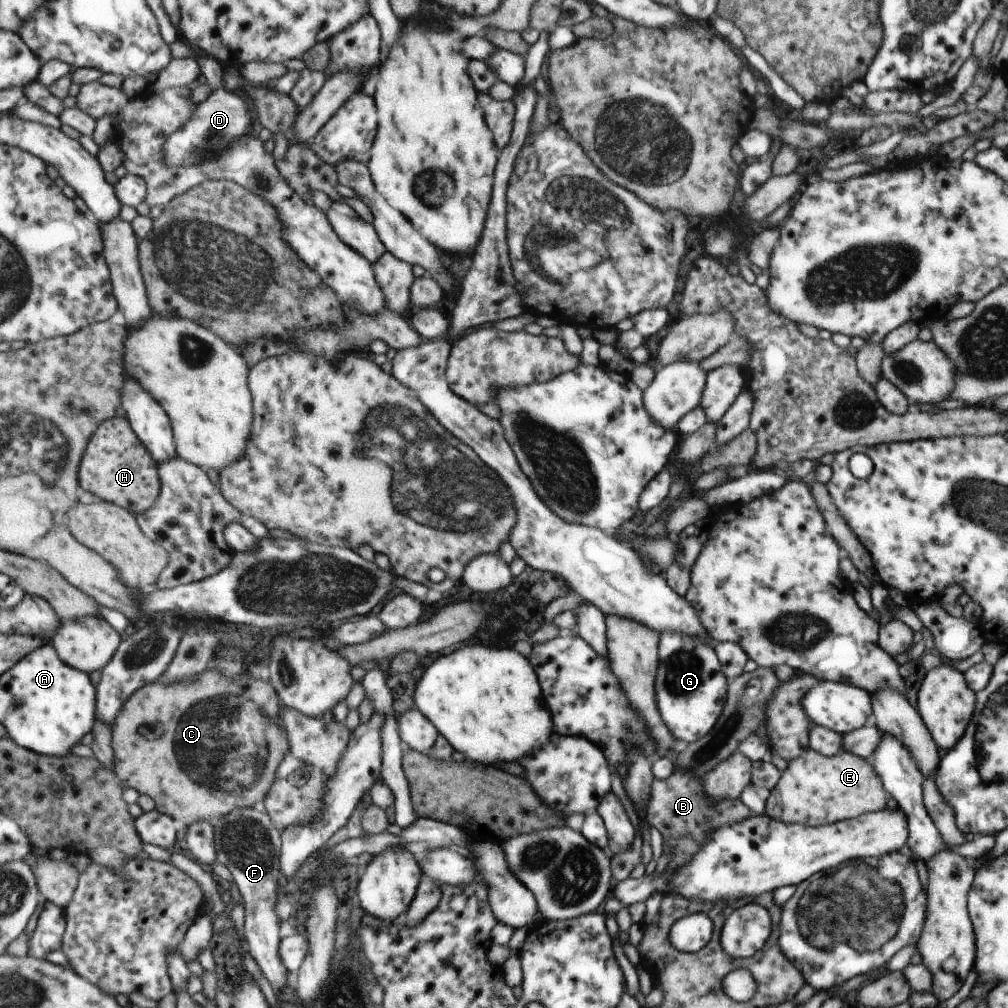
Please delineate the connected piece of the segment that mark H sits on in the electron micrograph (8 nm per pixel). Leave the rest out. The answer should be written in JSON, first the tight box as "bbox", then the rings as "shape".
{"bbox":[79,417,162,514],"shape":[[[113,417],[103,422],[90,439],[85,452],[79,472],[82,490],[90,491],[100,500],[111,501],[135,514],[155,506],[162,493],[158,462],[135,434],[127,417]]]}

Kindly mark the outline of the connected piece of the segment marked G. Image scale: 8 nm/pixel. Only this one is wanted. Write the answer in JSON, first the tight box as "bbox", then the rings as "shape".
{"bbox":[654,632,725,746],"shape":[[[660,632],[658,638],[658,672],[654,684],[658,712],[681,746],[699,740],[713,728],[725,700],[725,675],[715,651],[699,638],[679,632]]]}

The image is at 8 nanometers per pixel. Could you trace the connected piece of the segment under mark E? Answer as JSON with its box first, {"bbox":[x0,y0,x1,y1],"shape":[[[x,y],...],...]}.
{"bbox":[764,748,885,827],"shape":[[[808,748],[799,758],[793,758],[786,764],[786,768],[780,772],[775,786],[769,791],[764,802],[765,816],[775,822],[818,827],[857,818],[861,814],[877,812],[885,808],[884,786],[879,780],[879,776],[875,774],[874,767],[868,760],[862,759],[858,755],[839,751],[839,754],[835,754],[835,756],[826,757]]]}

